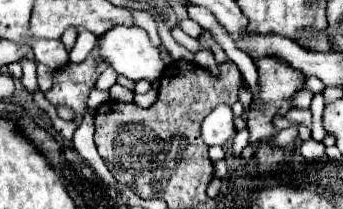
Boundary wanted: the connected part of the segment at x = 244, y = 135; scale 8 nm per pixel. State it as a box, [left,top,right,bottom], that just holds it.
[231,127,249,155]

